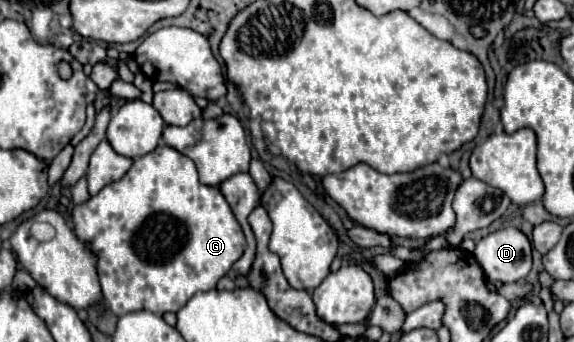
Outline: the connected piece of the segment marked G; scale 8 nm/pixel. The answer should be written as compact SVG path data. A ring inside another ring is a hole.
M158 145L152 153L134 159L122 181L110 183L86 203L74 205L72 221L76 237L84 239L98 255L102 295L118 317L140 309L158 315L178 313L194 293L214 289L246 249L244 233L220 189L202 185L194 161L168 145Z

